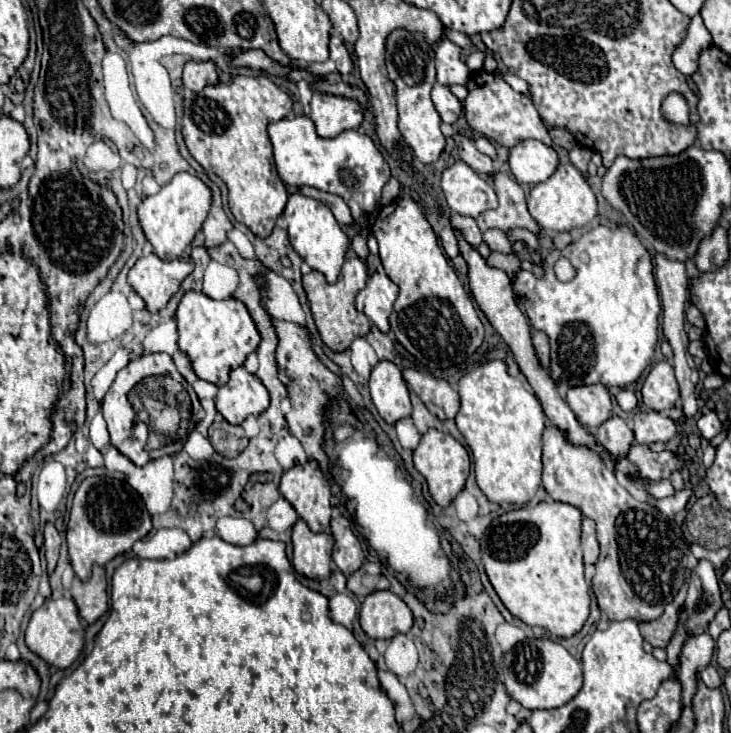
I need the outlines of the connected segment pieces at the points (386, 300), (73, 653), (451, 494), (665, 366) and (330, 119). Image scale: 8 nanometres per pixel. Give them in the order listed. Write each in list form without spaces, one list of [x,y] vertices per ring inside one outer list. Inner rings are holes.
[[[375,272],[369,276],[367,286],[357,294],[355,308],[363,312],[369,322],[381,332],[389,332],[389,314],[397,298],[397,286],[385,276],[385,272]]]
[[[65,596],[47,598],[43,602],[43,606],[33,612],[27,632],[25,632],[27,646],[35,654],[39,654],[45,662],[49,662],[57,668],[67,668],[79,658],[79,654],[83,650],[83,638],[85,638],[85,626],[79,618],[77,604],[73,602],[73,598],[65,598]]]
[[[427,430],[421,436],[421,442],[413,452],[413,462],[429,486],[431,498],[443,508],[449,506],[453,498],[463,490],[465,480],[469,476],[469,466],[471,466],[467,450],[451,434],[441,432],[441,430]]]
[[[661,360],[651,368],[641,388],[641,396],[643,396],[643,404],[657,412],[675,406],[675,402],[679,400],[679,388],[677,388],[673,366],[667,360]]]
[[[313,92],[309,118],[315,122],[321,138],[335,138],[343,130],[359,128],[363,112],[357,100],[327,92]]]

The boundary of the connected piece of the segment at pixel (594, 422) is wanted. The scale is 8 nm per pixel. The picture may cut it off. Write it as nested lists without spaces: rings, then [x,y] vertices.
[[[601,384],[571,388],[567,392],[567,404],[577,416],[577,420],[589,430],[599,428],[599,424],[607,422],[613,416],[611,396]]]

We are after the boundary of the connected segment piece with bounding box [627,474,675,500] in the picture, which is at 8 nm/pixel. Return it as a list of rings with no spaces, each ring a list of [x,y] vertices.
[[[627,474],[627,480],[633,482],[639,490],[645,490],[649,496],[653,496],[655,500],[661,500],[661,498],[667,498],[667,496],[673,496],[673,486],[669,480],[659,480],[659,482],[653,482],[653,480],[643,480],[641,476],[631,476]]]

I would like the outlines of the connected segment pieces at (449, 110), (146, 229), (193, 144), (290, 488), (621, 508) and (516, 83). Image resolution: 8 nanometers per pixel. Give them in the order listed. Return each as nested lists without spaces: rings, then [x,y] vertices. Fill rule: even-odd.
[[[435,84],[431,98],[433,98],[433,104],[435,104],[435,108],[437,108],[437,112],[439,112],[439,116],[441,116],[443,122],[453,124],[453,122],[459,118],[463,106],[461,106],[461,102],[451,94],[451,90],[449,90],[447,86]]]
[[[181,172],[175,174],[155,196],[145,196],[137,206],[137,216],[147,242],[151,242],[153,246],[153,252],[161,260],[173,260],[175,256],[183,254],[193,236],[201,230],[209,208],[211,190],[197,176]]]
[[[235,76],[229,84],[203,88],[183,114],[183,136],[189,152],[205,172],[217,174],[227,184],[229,210],[259,238],[271,234],[287,202],[285,184],[273,164],[267,126],[287,118],[291,106],[289,94],[275,86],[269,76]]]
[[[309,460],[305,466],[285,470],[281,476],[279,492],[313,532],[329,530],[331,488],[323,478],[317,462]]]
[[[553,424],[547,426],[543,432],[543,486],[549,498],[577,506],[583,512],[583,516],[595,520],[597,524],[597,540],[601,544],[601,556],[595,564],[597,572],[593,576],[591,588],[595,592],[599,608],[607,614],[607,618],[611,622],[625,618],[633,618],[637,622],[649,622],[659,618],[663,608],[675,598],[675,594],[683,586],[689,562],[689,542],[681,532],[681,522],[667,518],[663,512],[659,512],[655,506],[647,502],[635,500],[617,482],[613,470],[603,462],[603,458],[595,450],[571,444],[565,432],[555,428]]]
[[[508,72],[506,74],[502,74],[505,81],[517,92],[521,94],[525,94],[531,98],[531,94],[528,89],[528,84],[519,78],[518,76]]]

